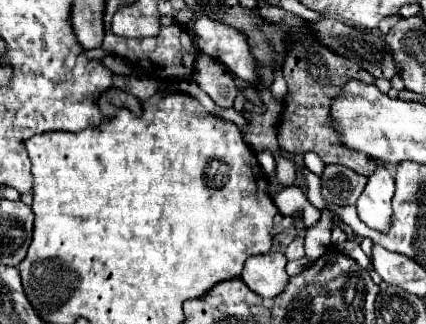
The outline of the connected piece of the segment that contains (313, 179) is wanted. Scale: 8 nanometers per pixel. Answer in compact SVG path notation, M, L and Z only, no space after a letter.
M304 167L300 175L304 179L307 186L307 199L309 202L319 210L328 209L327 202L321 195L320 178Z

